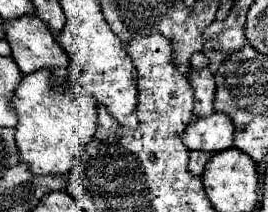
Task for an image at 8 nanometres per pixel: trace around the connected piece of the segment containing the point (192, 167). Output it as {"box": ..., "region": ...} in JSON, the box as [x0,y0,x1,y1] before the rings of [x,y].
{"box":[189,152,211,176],"region":[[[191,152],[191,156],[189,156],[189,172],[193,176],[201,176],[209,158],[211,158],[209,152]]]}

